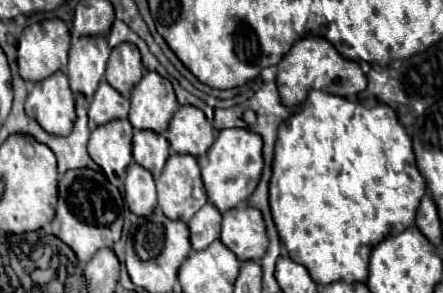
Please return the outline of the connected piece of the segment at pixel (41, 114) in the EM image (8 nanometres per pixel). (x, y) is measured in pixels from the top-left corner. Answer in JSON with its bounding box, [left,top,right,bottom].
[25,72,75,136]

